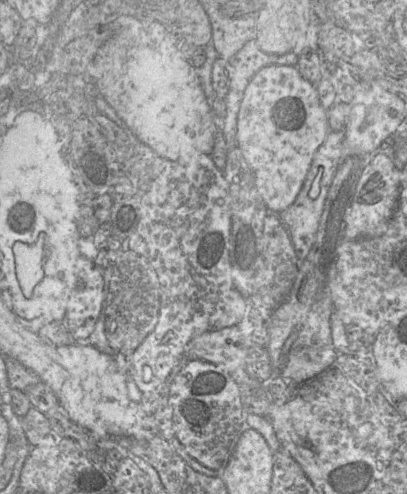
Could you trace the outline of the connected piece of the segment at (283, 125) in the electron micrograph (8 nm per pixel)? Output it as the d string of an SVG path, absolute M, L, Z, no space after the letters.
M265 66L247 84L237 114L236 145L252 170L257 191L270 212L280 213L295 201L313 157L330 131L327 112L319 101L315 85L304 79L297 67Z

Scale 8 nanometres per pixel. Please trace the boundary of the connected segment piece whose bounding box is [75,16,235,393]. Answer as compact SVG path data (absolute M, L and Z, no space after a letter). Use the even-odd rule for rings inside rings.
M121 16L119 17L115 23L113 24L113 36L111 36L98 50L98 52L95 54L94 58L88 65L86 69L86 74L90 76L91 79L93 79L96 83L96 86L98 87L100 94L104 97L104 99L107 101L109 105L113 107L117 115L124 121L124 123L128 126L128 128L135 134L135 136L145 145L147 145L152 151L159 157L164 158L164 168L161 171L161 173L152 181L149 189L145 193L145 195L142 198L140 209L139 209L139 221L136 227L136 230L132 235L130 235L126 239L121 239L117 237L117 235L110 229L108 226L108 223L102 224L93 234L93 241L98 250L105 249L107 250L109 254L109 266L105 268L105 270L112 266L112 276L110 278L110 281L107 281L107 273L104 273L104 288L103 288L103 294L102 294L102 302L101 302L101 311L100 315L95 323L94 329L92 333L90 334L89 338L87 339L78 339L75 342L82 344L82 345L88 345L91 344L94 347L96 347L99 351L114 355L114 354L122 354L125 357L127 357L127 374L133 379L133 381L138 386L141 393L149 393L154 390L156 390L158 387L162 386L163 383L167 380L168 376L170 375L173 368L182 360L182 357L184 356L184 350L188 342L193 339L194 337L207 332L207 331L213 331L214 323L221 317L223 314L225 305L227 303L227 299L230 296L230 293L233 291L233 277L232 277L232 269L229 261L229 240L230 240L230 233L231 233L231 216L230 216L230 197L227 189L227 183L224 179L223 172L221 172L213 163L211 158L211 152L213 149L215 136L217 132L217 121L213 117L213 114L211 112L210 104L208 103L208 100L203 94L198 76L197 76L197 69L194 68L194 66L190 65L179 53L179 51L176 49L173 40L171 39L168 28L155 20L140 20L133 16Z

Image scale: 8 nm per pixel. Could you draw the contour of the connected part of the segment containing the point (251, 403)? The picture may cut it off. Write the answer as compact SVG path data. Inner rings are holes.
M188 359L169 389L175 437L187 453L210 469L224 469L248 414L268 417L270 402L257 396L241 396L235 379L223 367L202 359Z

